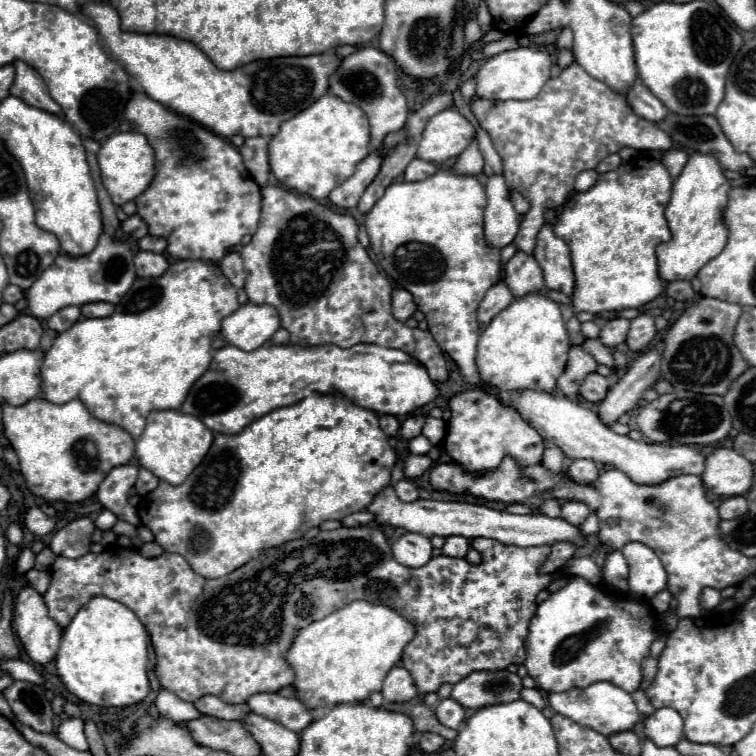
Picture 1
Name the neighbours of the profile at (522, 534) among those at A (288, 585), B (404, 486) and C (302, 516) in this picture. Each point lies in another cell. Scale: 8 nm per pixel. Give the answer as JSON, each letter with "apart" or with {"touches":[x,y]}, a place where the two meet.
{"A":{"touches":[510,545]},"B":{"touches":[397,493]},"C":{"touches":[384,486]}}

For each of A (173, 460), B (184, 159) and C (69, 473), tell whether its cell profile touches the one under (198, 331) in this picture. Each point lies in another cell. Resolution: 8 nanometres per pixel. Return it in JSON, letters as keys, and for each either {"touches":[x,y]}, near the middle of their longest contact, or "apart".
{"A":{"touches":[149,413]},"B":{"touches":[196,258]},"C":{"touches":[90,413]}}

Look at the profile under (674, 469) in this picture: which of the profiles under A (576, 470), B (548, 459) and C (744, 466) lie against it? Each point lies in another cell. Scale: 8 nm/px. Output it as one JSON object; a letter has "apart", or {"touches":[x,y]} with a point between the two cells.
{"A":{"touches":[587,458]},"B":{"touches":[559,448]},"C":{"touches":[705,464]}}

